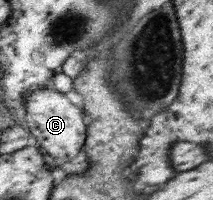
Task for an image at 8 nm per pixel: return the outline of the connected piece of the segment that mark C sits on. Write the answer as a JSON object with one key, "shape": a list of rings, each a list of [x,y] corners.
{"shape":[[[53,85],[36,87],[25,100],[25,104],[24,120],[43,151],[66,162],[76,158],[84,150],[88,138],[88,127],[84,122],[86,114],[83,107],[78,108],[72,100],[68,100],[65,92],[59,91]]]}

